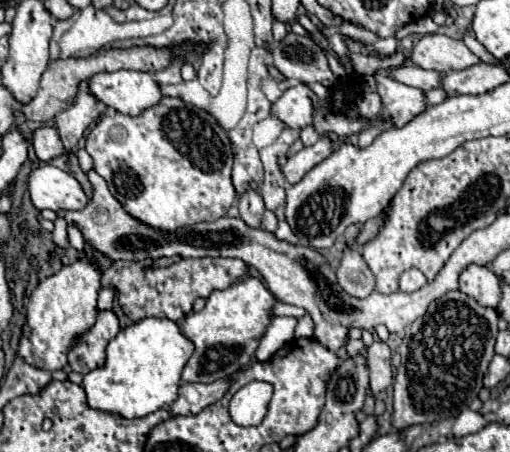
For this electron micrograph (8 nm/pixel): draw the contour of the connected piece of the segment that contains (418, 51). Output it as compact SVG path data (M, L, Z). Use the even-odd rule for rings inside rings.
M427 34L419 38L409 52L405 50L405 54L413 64L439 72L469 68L469 64L477 64L479 60L469 52L463 40L445 34Z

